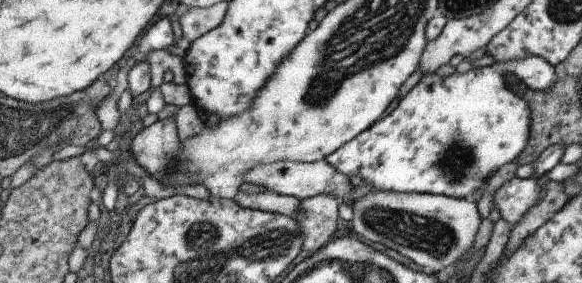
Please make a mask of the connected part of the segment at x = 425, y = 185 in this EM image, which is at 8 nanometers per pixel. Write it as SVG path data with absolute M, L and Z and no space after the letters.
M527 55L527 57L511 59L511 61L497 61L489 65L489 67L471 68L465 73L454 72L446 77L439 77L435 73L423 75L407 94L399 99L397 105L395 105L395 109L385 115L385 117L377 119L367 130L359 133L357 137L353 137L351 141L341 145L339 149L333 151L328 157L325 157L324 161L332 169L335 169L337 173L341 173L345 177L350 177L351 175L358 176L362 180L362 183L370 186L371 191L378 191L379 193L427 193L443 195L453 199L465 199L465 197L467 198L479 189L483 182L488 181L499 167L515 161L517 155L525 149L525 143L529 139L529 121L531 121L529 119L529 108L527 102L521 99L515 91L509 89L509 85L507 85L509 77L513 77L515 83L519 83L519 85L523 85L523 87L533 91L551 89L553 83L557 81L554 66L549 65L549 61L545 61L539 55Z

